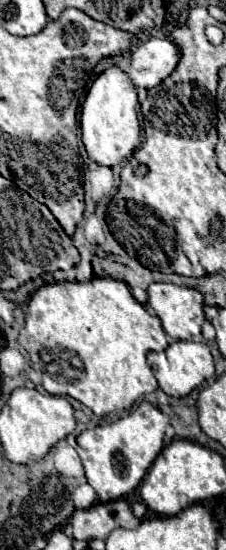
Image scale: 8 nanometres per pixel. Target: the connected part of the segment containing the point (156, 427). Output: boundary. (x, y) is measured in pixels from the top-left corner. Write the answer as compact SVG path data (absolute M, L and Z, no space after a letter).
M141 402L125 418L113 424L95 426L77 436L77 452L85 466L87 482L97 492L99 502L117 500L139 486L149 466L153 464L153 460L163 448L163 436L167 424L169 424L169 416L161 414L153 404Z

